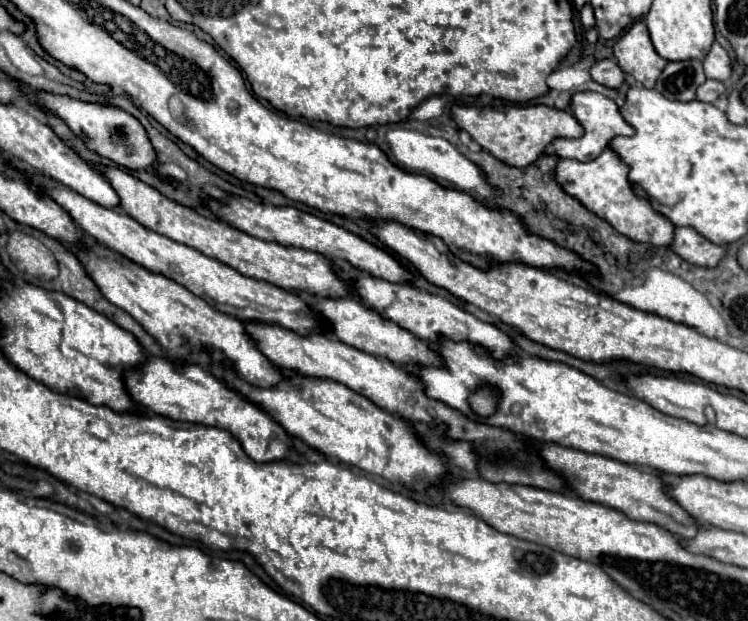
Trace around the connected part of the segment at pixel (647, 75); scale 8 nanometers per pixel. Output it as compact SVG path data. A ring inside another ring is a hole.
M636 21L614 43L614 57L624 73L632 75L638 83L642 83L648 89L654 87L658 75L668 63L666 59L656 55L648 29L642 21Z

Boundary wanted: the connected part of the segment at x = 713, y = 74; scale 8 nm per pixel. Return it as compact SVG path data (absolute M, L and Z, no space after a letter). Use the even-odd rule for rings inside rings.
M716 41L710 49L710 53L704 59L704 71L708 79L716 79L716 81L726 81L732 73L730 69L730 57L726 53L726 49Z

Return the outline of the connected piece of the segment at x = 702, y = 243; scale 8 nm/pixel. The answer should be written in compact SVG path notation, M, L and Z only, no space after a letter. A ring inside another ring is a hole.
M676 227L670 249L684 261L700 267L714 267L724 255L724 247L710 243L692 227Z

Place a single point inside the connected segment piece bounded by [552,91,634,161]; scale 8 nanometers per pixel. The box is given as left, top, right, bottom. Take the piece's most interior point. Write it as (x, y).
(599, 116)

